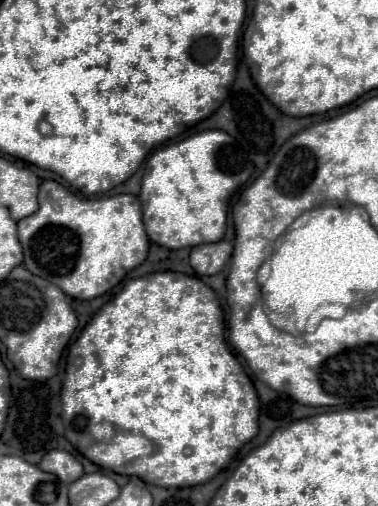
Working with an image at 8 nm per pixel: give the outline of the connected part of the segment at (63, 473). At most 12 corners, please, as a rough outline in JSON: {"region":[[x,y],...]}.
{"region":[[52,449],[38,465],[64,483],[84,475],[68,451]]}

